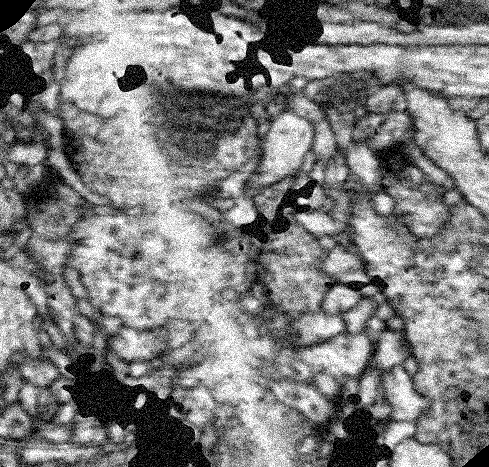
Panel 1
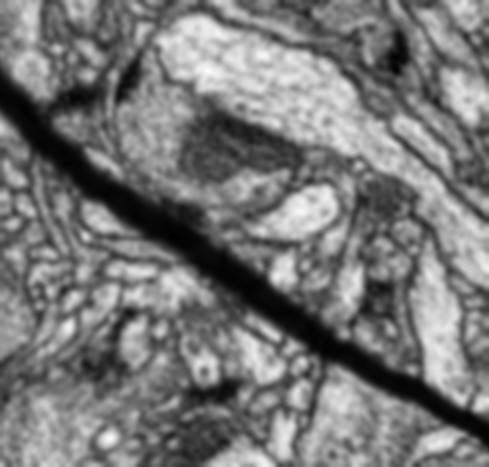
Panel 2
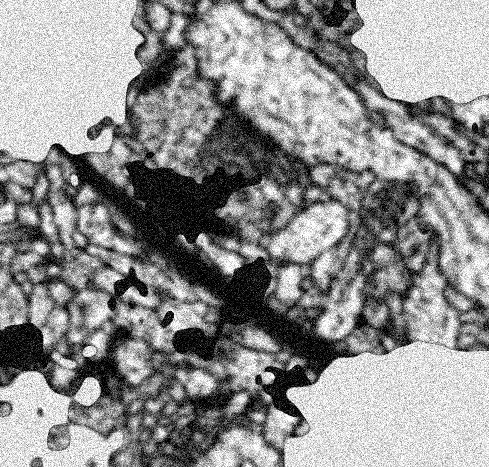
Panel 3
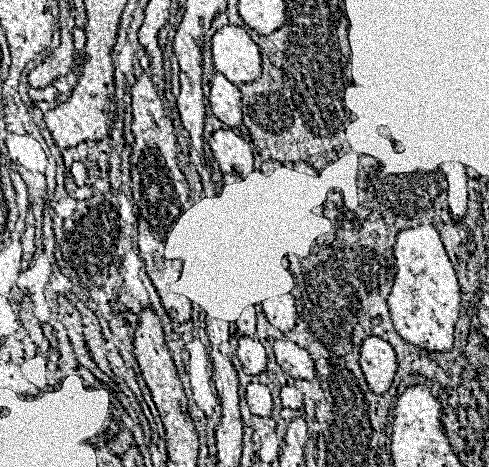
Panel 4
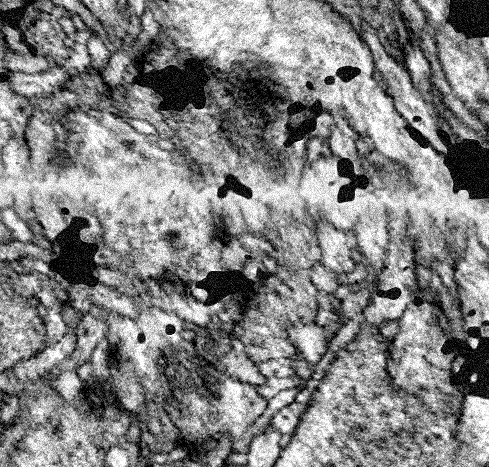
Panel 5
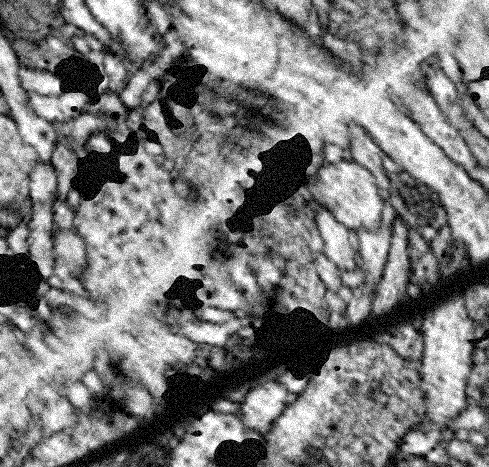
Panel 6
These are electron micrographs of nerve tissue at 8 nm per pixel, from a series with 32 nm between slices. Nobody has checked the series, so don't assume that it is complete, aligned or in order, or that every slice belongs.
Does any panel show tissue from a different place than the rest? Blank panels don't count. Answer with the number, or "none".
4

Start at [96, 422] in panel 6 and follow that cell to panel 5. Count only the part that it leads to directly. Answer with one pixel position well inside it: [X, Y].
[73, 445]

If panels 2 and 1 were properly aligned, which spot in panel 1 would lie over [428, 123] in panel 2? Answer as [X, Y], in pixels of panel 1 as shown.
[334, 20]

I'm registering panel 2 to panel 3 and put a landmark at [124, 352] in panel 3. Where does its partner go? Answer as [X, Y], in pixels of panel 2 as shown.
[126, 337]

